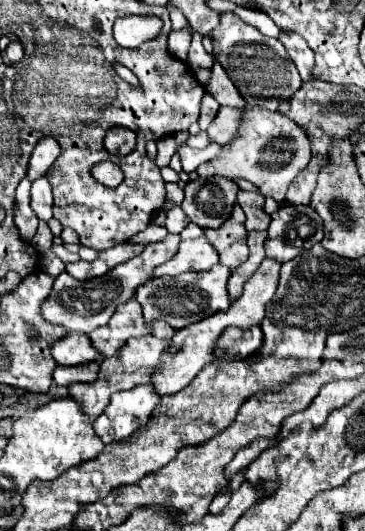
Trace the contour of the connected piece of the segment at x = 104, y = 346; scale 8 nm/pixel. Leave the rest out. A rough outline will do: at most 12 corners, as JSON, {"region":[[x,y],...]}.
{"region":[[135,297],[89,337],[105,357],[139,335],[171,339],[173,327],[147,323]]}

